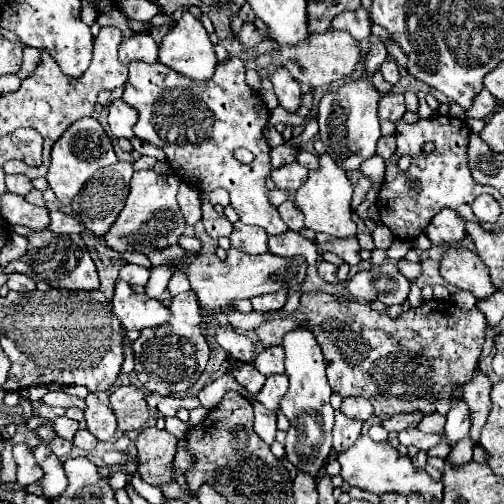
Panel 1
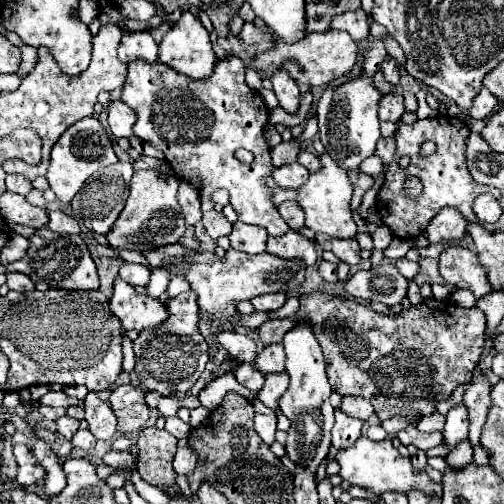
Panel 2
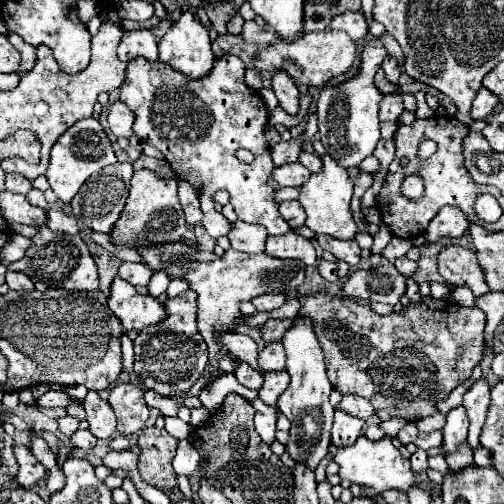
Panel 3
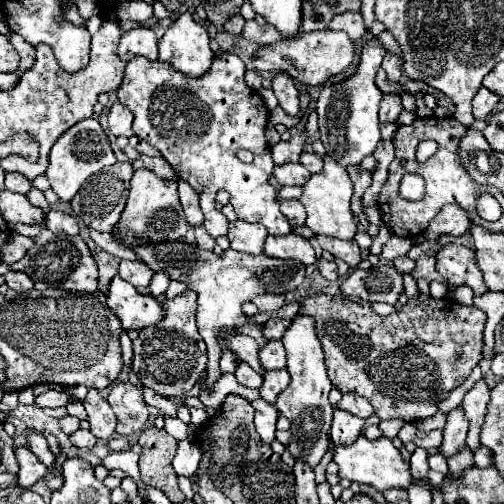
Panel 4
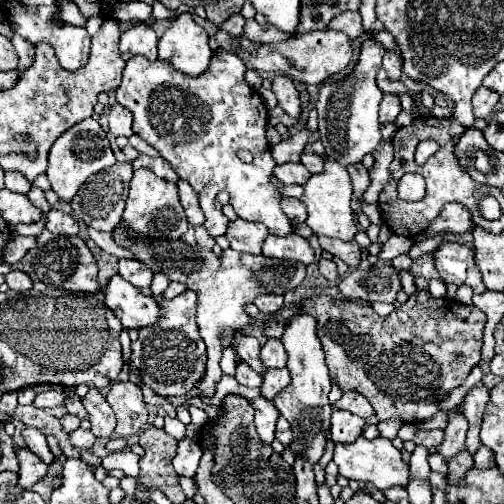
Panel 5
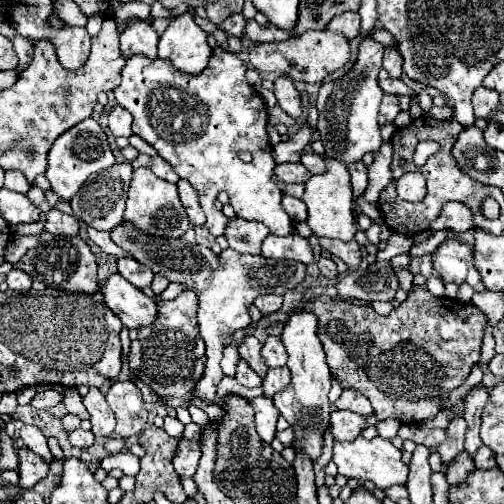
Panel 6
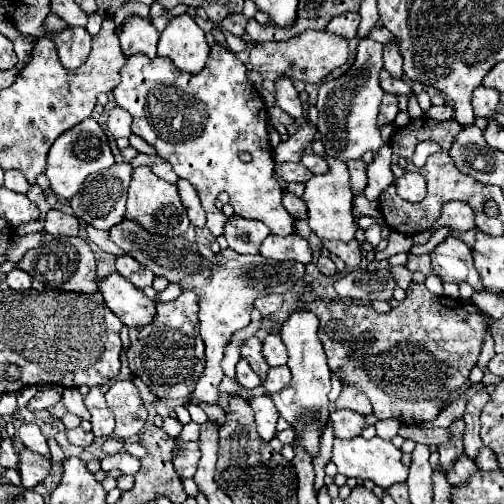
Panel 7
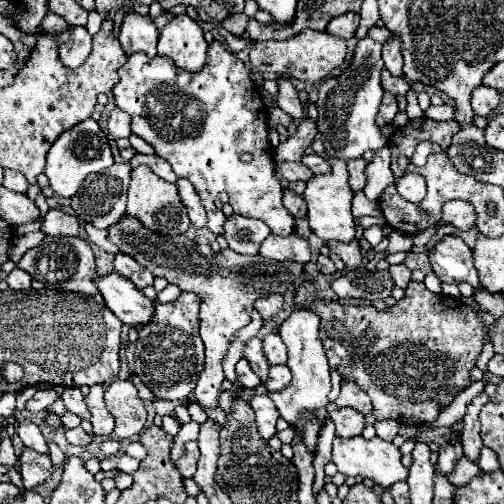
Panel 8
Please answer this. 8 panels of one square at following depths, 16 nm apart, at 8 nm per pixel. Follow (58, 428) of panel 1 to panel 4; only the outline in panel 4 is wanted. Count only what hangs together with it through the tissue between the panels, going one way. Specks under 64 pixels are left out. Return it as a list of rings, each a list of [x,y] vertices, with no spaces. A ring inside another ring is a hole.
[[[64,416],[64,418],[60,418],[58,422],[60,422],[60,430],[62,430],[66,436],[70,436],[72,432],[76,432],[78,426],[80,426],[80,420],[74,418],[74,416]]]

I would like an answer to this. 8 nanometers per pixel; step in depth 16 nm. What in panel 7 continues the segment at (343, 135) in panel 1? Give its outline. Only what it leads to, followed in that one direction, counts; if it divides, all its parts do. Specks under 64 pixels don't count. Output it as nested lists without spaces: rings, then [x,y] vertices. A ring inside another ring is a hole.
[[[370,38],[360,40],[352,68],[336,80],[322,82],[316,108],[320,112],[318,132],[320,140],[324,142],[326,156],[334,156],[344,162],[360,160],[366,152],[376,152],[376,148],[384,144],[380,126],[376,122],[378,106],[384,96],[384,90],[378,84],[378,74],[382,70],[382,48],[384,46],[380,42],[374,42]]]

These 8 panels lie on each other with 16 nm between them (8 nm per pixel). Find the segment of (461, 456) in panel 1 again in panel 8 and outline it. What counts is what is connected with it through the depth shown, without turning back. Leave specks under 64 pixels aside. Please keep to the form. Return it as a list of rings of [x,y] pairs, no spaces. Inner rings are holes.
[[[463,456],[455,466],[454,471],[448,476],[448,480],[456,487],[465,486],[468,484],[469,479],[481,473],[482,470],[476,464],[469,462],[469,460]]]

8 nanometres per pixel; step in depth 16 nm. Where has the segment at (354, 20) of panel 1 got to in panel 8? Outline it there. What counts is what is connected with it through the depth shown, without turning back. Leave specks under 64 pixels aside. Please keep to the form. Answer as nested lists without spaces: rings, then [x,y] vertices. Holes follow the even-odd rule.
[[[352,12],[340,14],[340,16],[336,16],[336,18],[330,20],[330,24],[326,26],[326,32],[348,40],[348,38],[354,38],[356,28],[358,28],[358,22],[360,22],[360,16],[358,14],[352,14]]]

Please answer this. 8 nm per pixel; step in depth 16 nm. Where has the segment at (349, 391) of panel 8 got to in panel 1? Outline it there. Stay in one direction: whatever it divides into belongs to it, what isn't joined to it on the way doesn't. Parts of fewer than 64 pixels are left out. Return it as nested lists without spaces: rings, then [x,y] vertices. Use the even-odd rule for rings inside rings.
[[[344,398],[340,410],[344,416],[354,418],[354,420],[362,420],[362,422],[366,422],[374,414],[372,404],[364,398]]]

